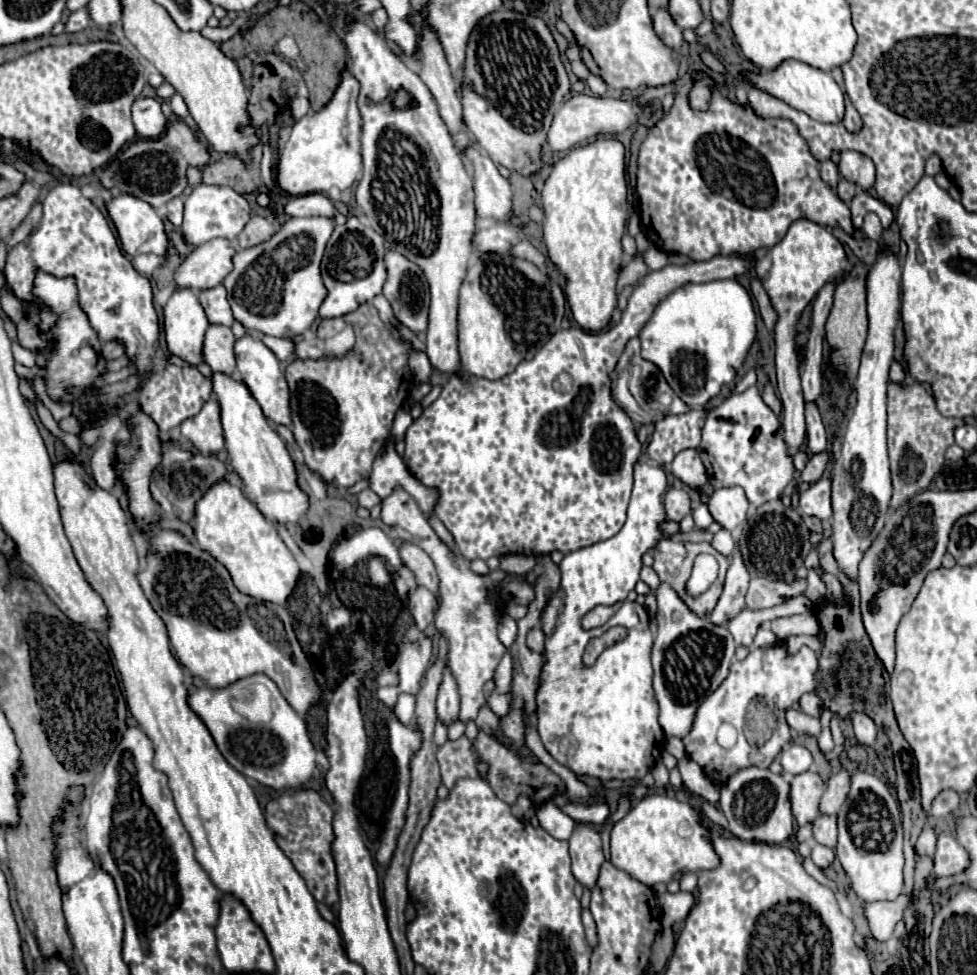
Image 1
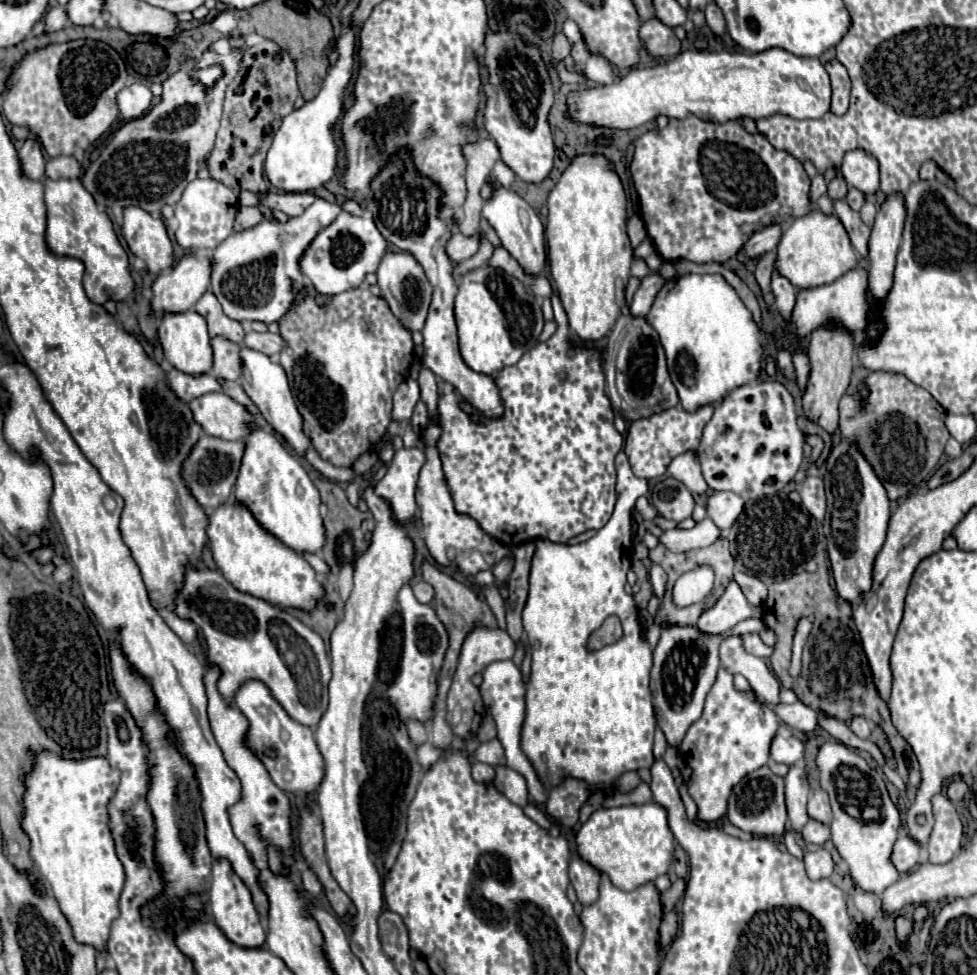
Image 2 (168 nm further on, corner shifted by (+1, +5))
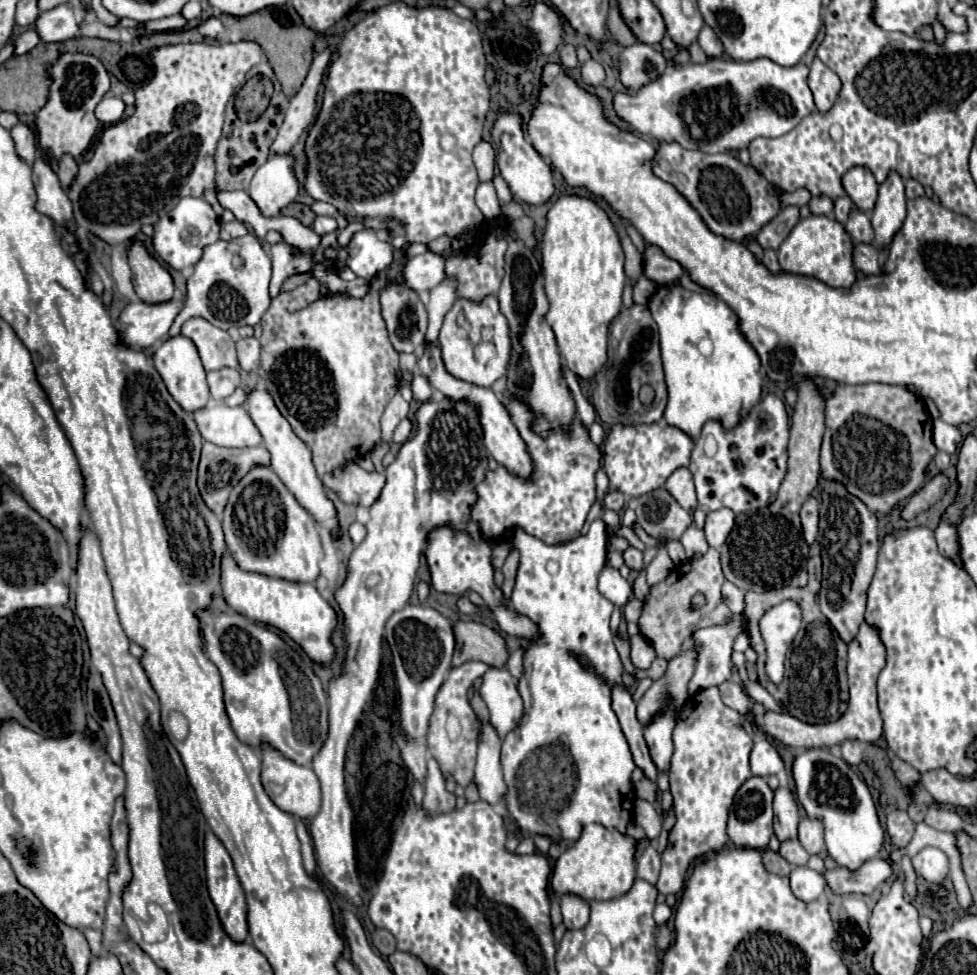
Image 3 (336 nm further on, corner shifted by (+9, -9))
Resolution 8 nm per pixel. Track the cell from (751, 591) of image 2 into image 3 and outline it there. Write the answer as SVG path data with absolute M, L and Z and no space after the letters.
M726 581L722 585L722 599L724 599L724 603L728 605L728 609L734 615L742 613L742 609L744 609L744 593L736 585L732 585L730 581Z

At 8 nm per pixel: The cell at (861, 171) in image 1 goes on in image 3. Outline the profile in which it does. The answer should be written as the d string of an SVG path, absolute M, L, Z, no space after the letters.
M852 167L844 179L844 189L848 193L848 197L854 201L854 205L860 211L872 211L876 205L876 197L878 197L878 183L872 175L872 171L868 171L866 167Z

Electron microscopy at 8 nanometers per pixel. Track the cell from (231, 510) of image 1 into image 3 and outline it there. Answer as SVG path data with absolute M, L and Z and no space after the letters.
M226 555L222 559L222 591L226 603L246 619L252 619L256 623L272 625L280 631L284 631L296 645L302 647L302 651L320 665L330 665L334 661L336 647L332 645L332 631L336 629L338 615L334 607L320 597L316 587L312 583L292 583L284 579L266 577L260 573L248 573L242 571L236 561Z

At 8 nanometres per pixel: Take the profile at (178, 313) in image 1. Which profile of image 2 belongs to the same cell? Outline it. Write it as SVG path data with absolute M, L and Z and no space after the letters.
M184 311L184 313L166 313L160 321L158 327L158 339L164 349L164 357L180 371L188 375L200 375L208 373L212 367L212 347L208 341L208 331L206 331L206 321L200 317L200 313Z

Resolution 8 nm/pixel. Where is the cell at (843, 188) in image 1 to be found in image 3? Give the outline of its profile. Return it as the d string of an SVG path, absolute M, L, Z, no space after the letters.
M812 197L808 207L810 207L812 215L830 215L834 209L834 203L828 197Z

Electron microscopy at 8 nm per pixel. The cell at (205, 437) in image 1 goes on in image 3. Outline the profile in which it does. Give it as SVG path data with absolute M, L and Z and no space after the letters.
M210 403L194 413L204 441L220 447L254 447L262 443L262 435L252 423L246 407L228 407Z

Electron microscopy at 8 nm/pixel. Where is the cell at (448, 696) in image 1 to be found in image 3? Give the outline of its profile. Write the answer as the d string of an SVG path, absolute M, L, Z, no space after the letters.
M434 759L428 761L428 775L424 781L424 801L422 807L430 815L440 811L452 811L456 805L456 795L448 793L444 787L444 775Z

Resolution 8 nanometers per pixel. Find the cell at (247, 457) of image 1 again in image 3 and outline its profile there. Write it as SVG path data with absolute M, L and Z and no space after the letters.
M254 467L232 489L222 529L228 553L244 571L300 583L314 583L320 575L318 563L324 557L324 549L316 521L268 467Z

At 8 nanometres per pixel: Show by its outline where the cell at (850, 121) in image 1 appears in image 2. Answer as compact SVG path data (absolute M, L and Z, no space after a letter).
M830 61L826 63L826 71L832 81L832 113L834 115L844 115L850 105L850 79L840 61Z

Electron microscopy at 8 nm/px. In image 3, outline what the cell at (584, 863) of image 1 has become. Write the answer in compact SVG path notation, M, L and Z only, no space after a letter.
M562 895L560 909L562 909L566 929L580 929L590 919L590 905L576 895Z

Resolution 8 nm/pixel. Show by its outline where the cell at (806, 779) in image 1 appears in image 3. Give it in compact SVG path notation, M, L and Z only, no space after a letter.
M778 787L774 791L774 835L780 841L796 839L798 805L790 789Z

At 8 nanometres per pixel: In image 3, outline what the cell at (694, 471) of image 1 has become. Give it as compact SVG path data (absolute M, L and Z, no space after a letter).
M678 467L666 481L666 489L668 493L688 511L694 511L698 507L698 499L696 499L696 487L692 481L692 473L688 471L688 467Z

